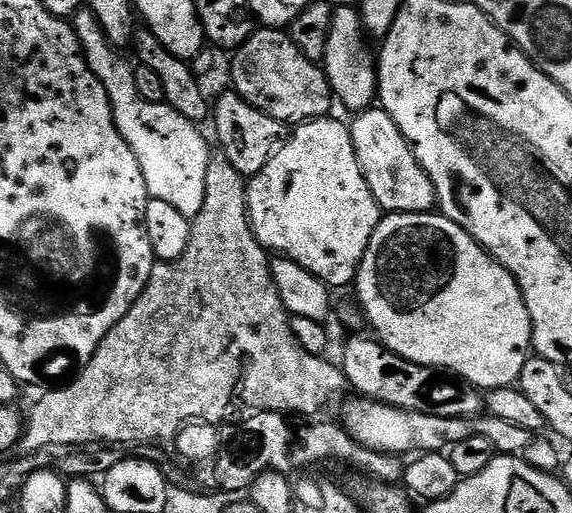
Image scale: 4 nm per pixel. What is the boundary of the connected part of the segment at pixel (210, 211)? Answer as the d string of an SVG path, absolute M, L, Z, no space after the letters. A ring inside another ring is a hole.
M218 148L213 151L208 160L208 176L204 184L204 208L190 223L190 239L188 248L184 248L184 256L180 256L171 262L158 262L152 268L152 276L144 288L144 292L134 301L134 306L115 324L100 340L92 360L74 377L67 386L50 388L46 394L24 418L24 429L20 439L21 449L26 452L33 452L43 448L86 448L91 444L109 444L120 442L123 444L155 444L162 442L165 438L173 439L183 426L191 422L208 422L211 424L222 424L222 421L230 414L234 406L234 398L247 406L247 411L261 412L271 410L277 414L287 416L314 416L321 406L326 406L338 393L347 389L348 383L339 367L326 362L325 357L317 358L312 352L304 352L292 336L290 327L291 315L287 314L284 304L280 300L280 292L276 292L276 284L272 280L270 271L271 255L256 240L254 229L250 223L250 213L246 207L247 179L224 156L224 152Z

